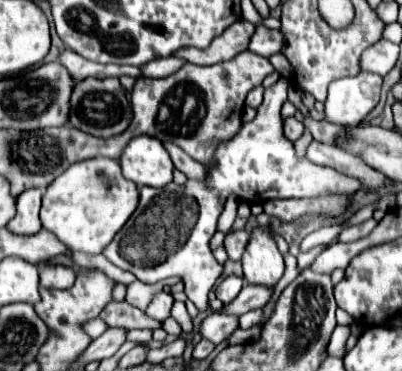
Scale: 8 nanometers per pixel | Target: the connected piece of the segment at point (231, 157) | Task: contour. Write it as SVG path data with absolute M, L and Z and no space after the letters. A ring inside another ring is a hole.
M280 77L276 85L264 91L264 103L258 107L258 115L252 121L242 123L242 127L234 137L218 143L214 151L214 161L204 165L206 179L188 179L184 185L176 185L172 181L170 185L158 189L162 191L162 195L154 195L152 187L142 189L144 203L138 203L132 217L116 233L114 241L106 247L104 257L114 265L118 265L120 269L134 273L136 279L140 279L142 283L156 283L170 277L180 277L186 285L188 299L198 307L198 311L204 311L208 303L208 291L222 275L222 265L212 257L210 239L216 233L218 217L230 195L236 195L240 201L246 201L246 203L264 203L266 199L316 197L322 193L356 193L358 189L362 189L362 183L356 181L356 177L338 173L336 169L330 169L330 167L314 165L296 155L292 141L282 131L280 109L282 109L282 103L286 101L286 91L288 91L288 81L284 77Z

